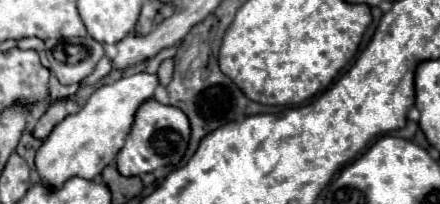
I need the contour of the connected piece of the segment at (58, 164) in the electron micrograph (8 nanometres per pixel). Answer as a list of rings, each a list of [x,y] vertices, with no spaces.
[[[148,72],[128,74],[128,78],[122,76],[112,84],[100,86],[80,108],[80,112],[66,116],[42,142],[40,150],[36,152],[36,168],[42,182],[60,188],[72,176],[82,176],[86,180],[98,178],[104,166],[108,166],[124,146],[124,138],[134,124],[136,110],[142,106],[142,102],[152,98],[158,86],[158,76]]]

